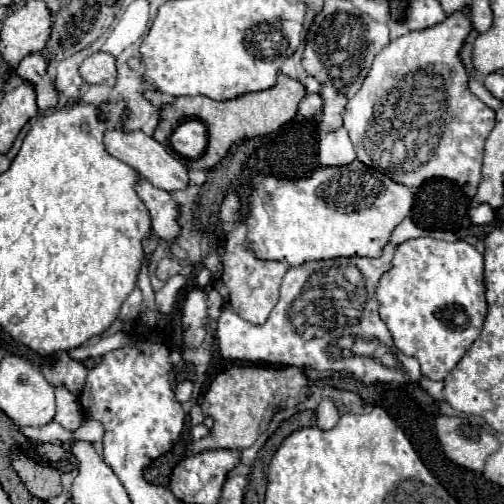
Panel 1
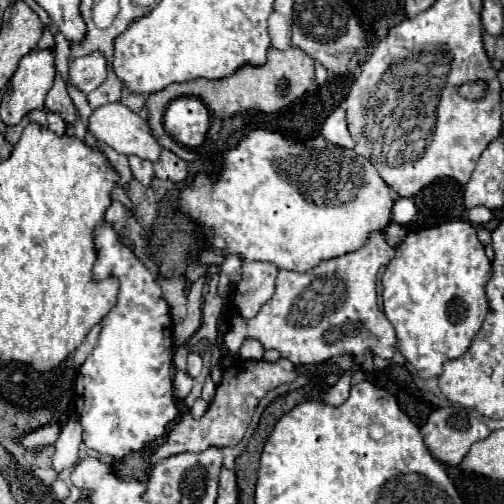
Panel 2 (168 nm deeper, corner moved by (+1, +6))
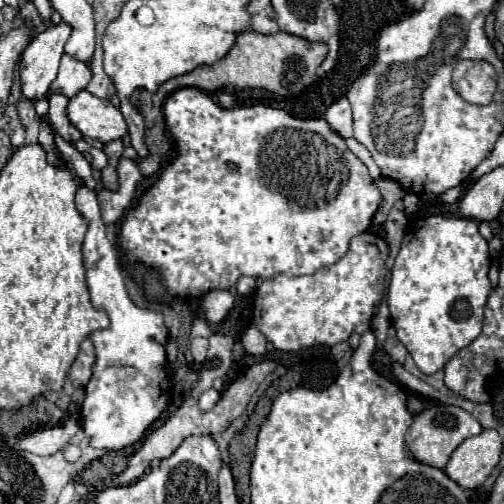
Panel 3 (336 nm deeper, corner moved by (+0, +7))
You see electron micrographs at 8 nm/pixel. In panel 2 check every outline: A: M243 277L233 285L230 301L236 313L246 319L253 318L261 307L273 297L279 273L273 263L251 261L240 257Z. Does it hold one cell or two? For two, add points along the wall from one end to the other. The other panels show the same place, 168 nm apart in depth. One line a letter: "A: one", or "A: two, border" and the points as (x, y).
A: one

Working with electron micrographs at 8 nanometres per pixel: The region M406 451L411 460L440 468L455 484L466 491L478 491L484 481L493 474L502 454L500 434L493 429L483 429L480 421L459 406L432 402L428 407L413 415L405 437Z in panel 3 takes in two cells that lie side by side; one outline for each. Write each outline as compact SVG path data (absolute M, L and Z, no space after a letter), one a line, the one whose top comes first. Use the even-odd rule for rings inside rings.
M432 402L423 412L413 415L405 437L406 451L411 460L441 469L455 448L482 429L480 421L462 407Z
M482 429L480 434L466 438L446 465L444 474L466 491L478 491L493 474L502 454L500 434L493 429Z

